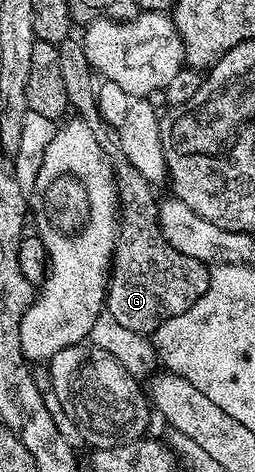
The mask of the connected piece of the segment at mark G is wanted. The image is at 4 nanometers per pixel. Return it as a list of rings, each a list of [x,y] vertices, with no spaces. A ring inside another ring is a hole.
[[[69,36],[66,41],[60,43],[59,48],[58,64],[62,64],[62,81],[66,84],[68,105],[73,111],[77,110],[80,113],[77,114],[79,121],[84,122],[90,128],[90,132],[94,132],[94,140],[98,142],[105,158],[108,159],[108,165],[112,168],[112,178],[116,182],[118,229],[110,281],[106,291],[106,310],[111,316],[114,316],[115,320],[118,320],[119,324],[122,324],[123,328],[152,336],[155,335],[159,326],[166,324],[166,320],[170,320],[174,316],[182,316],[182,312],[189,310],[208,291],[210,270],[205,263],[178,252],[178,248],[174,248],[166,240],[166,236],[162,236],[158,220],[160,207],[158,197],[156,198],[155,192],[152,191],[155,190],[153,183],[148,182],[146,176],[142,176],[142,172],[138,172],[138,168],[134,168],[134,164],[130,164],[130,160],[126,160],[113,127],[111,130],[104,123],[103,116],[100,115],[100,106],[96,103],[96,90],[92,87],[94,71],[86,60],[83,41],[79,37]]]

